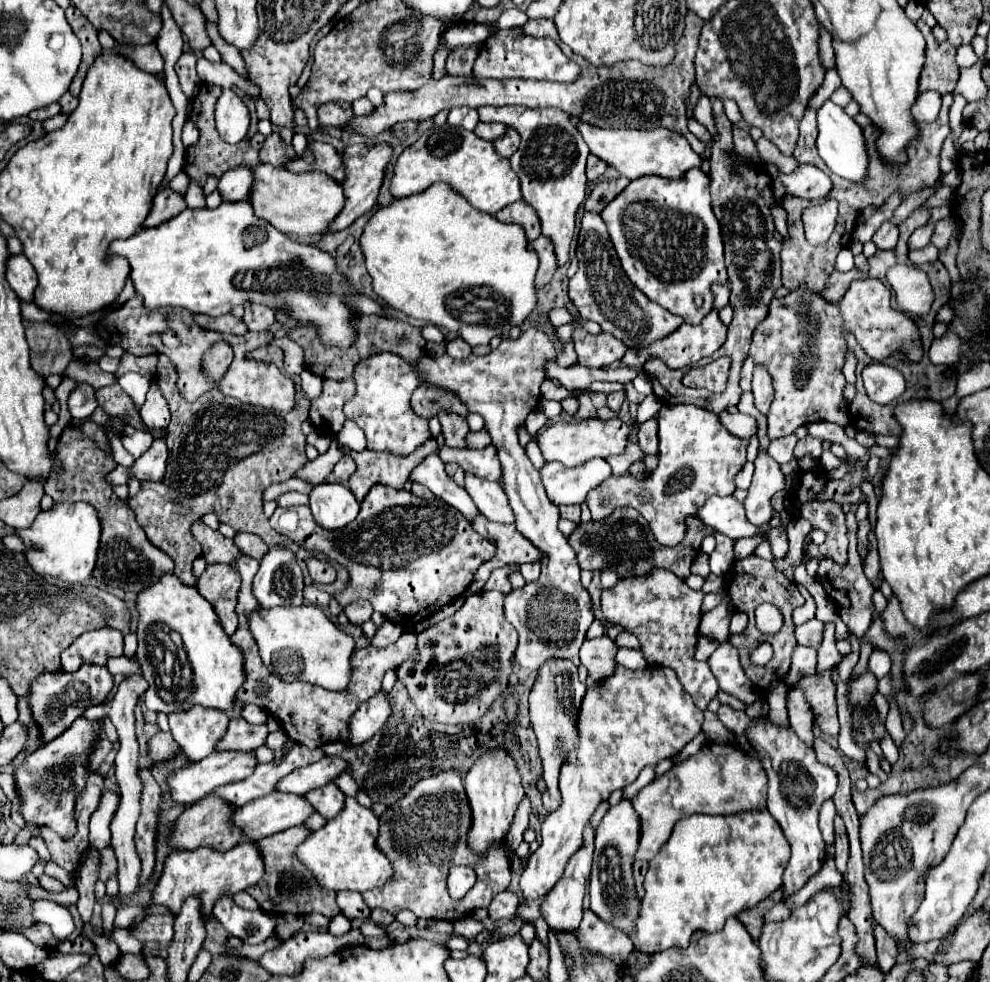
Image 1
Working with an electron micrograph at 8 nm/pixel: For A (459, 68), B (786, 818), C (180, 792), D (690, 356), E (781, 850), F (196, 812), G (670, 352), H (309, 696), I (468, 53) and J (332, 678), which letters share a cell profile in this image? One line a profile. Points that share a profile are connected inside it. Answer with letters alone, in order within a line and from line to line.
A I
B
C
D G
E
F
H
J

